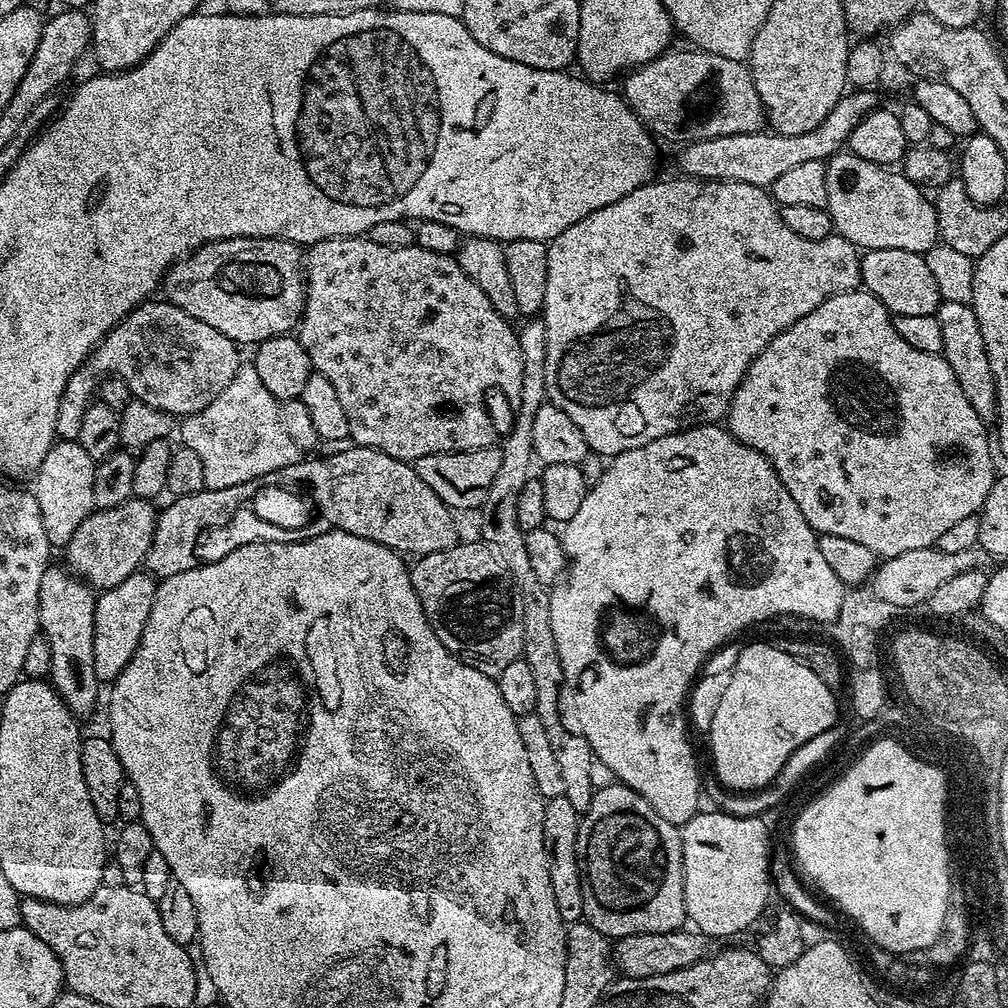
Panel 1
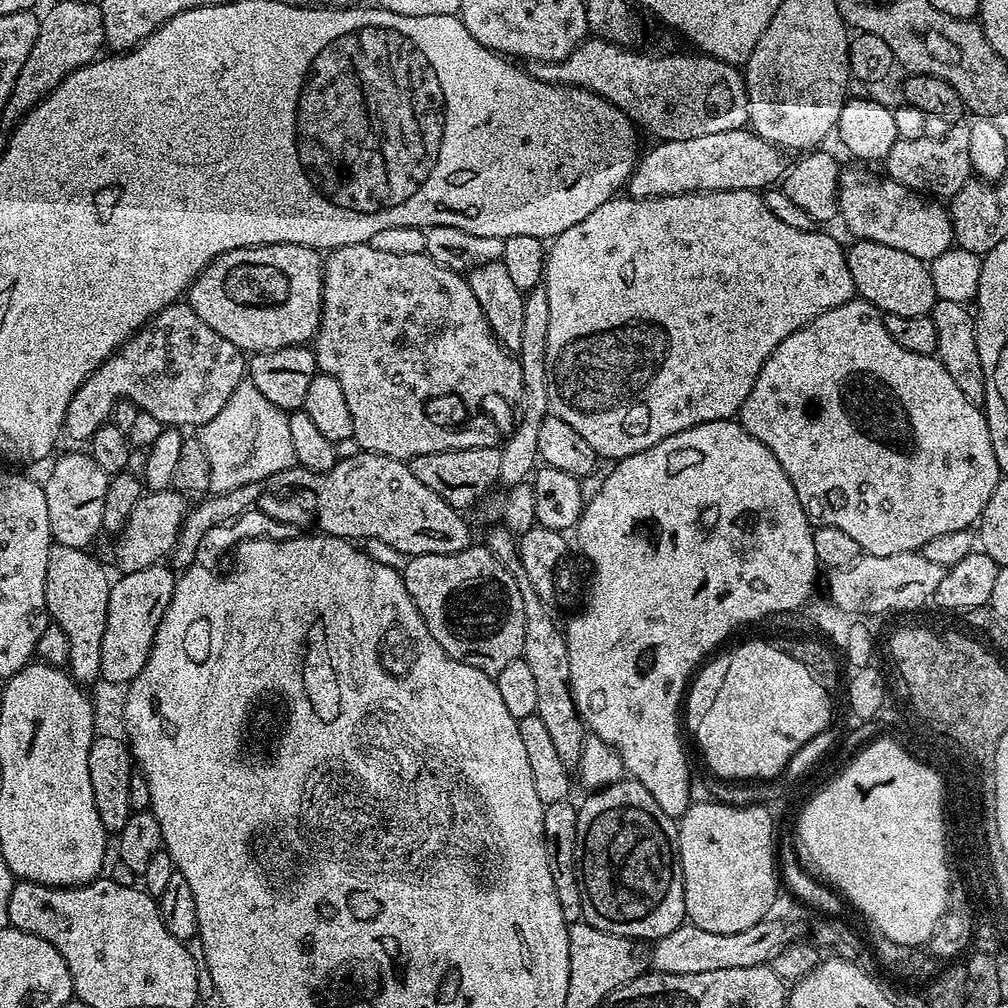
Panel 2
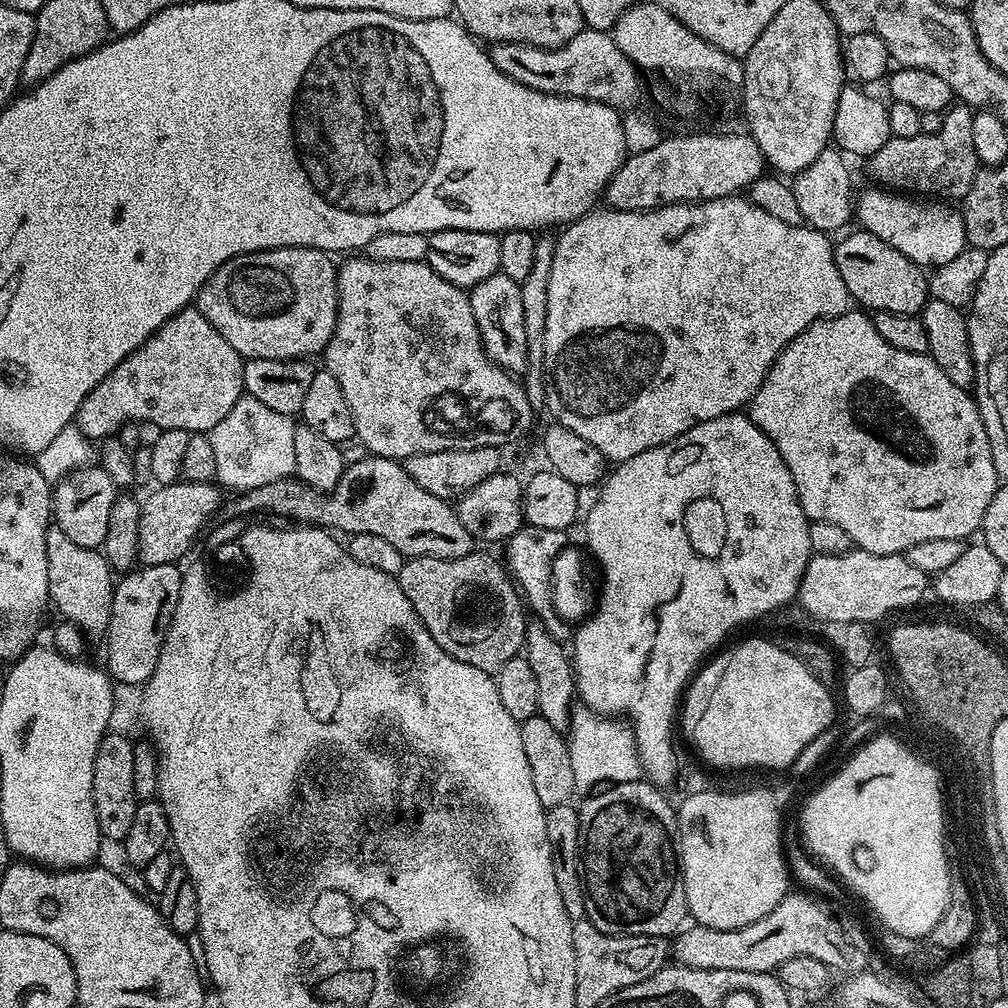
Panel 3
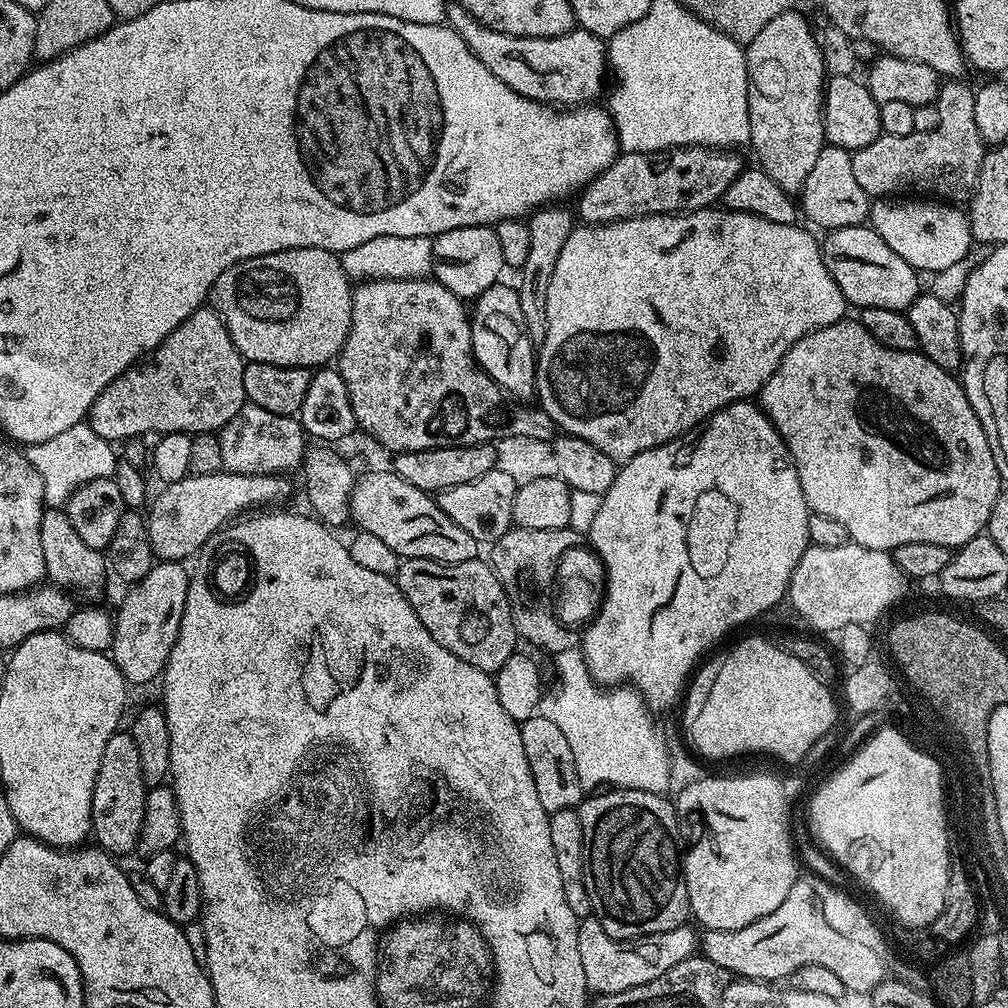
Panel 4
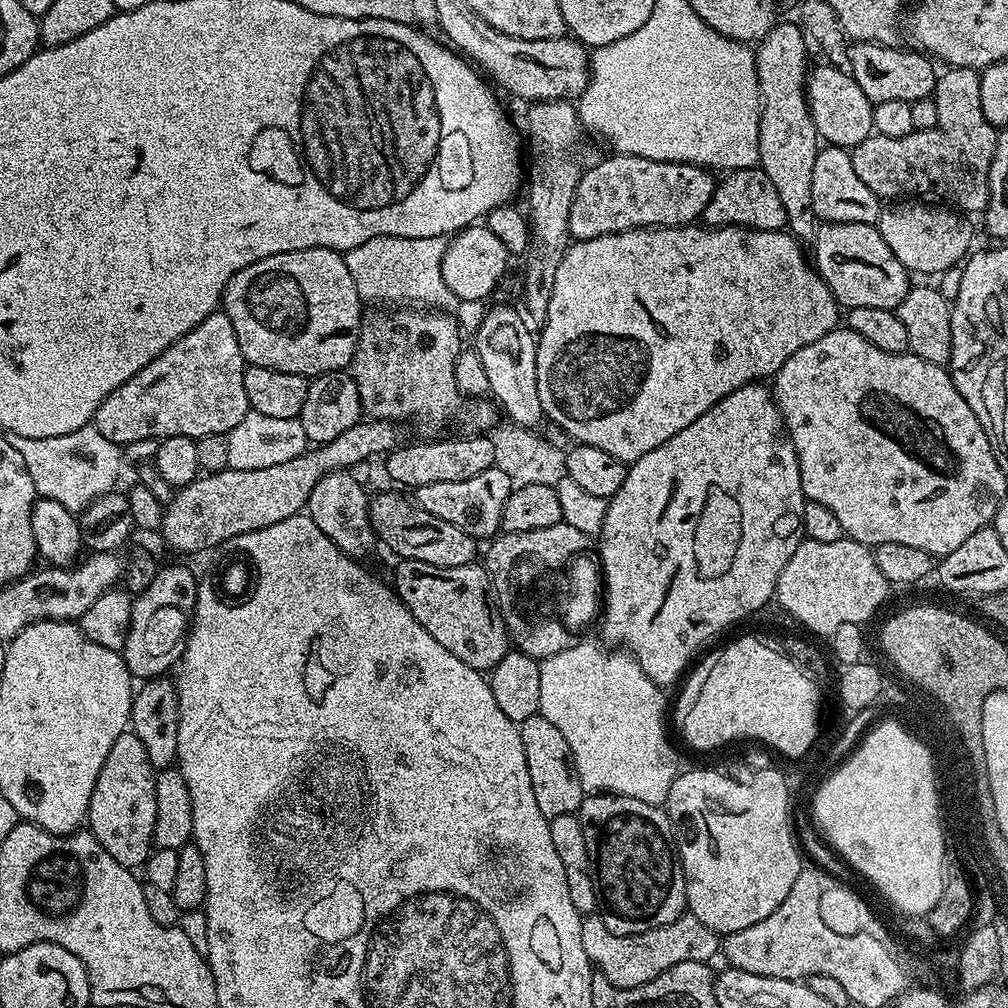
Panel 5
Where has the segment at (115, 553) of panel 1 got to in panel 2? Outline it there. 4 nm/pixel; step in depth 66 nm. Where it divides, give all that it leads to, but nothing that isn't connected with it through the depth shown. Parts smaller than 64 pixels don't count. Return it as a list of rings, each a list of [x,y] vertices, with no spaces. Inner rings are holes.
[[[175,490],[145,491],[130,511],[123,531],[115,537],[116,564],[120,567],[119,571],[125,573],[146,570],[146,566],[161,563],[175,548],[176,540],[180,536],[180,527],[189,511],[189,501]]]

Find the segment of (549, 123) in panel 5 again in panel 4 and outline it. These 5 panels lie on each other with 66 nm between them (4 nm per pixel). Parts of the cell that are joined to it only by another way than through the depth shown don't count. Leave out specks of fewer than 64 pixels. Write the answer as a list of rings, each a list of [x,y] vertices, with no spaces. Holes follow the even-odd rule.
[[[545,206],[537,208],[527,217],[530,230],[530,250],[526,254],[526,262],[518,270],[520,284],[516,288],[518,302],[522,302],[522,318],[526,318],[526,330],[530,334],[533,345],[540,345],[546,338],[546,298],[550,294],[550,277],[554,274],[554,266],[558,263],[558,254],[562,254],[562,246],[566,246],[566,238],[570,238],[574,227],[574,212],[568,206]]]

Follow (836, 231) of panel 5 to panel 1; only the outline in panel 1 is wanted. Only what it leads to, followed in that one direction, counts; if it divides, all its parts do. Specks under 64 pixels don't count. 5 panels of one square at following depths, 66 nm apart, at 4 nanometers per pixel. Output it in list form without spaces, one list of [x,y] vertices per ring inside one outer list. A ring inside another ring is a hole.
[[[869,248],[860,257],[860,282],[863,291],[874,294],[882,306],[886,306],[893,317],[902,314],[936,315],[942,299],[934,275],[927,266],[925,257],[910,250],[886,250]]]

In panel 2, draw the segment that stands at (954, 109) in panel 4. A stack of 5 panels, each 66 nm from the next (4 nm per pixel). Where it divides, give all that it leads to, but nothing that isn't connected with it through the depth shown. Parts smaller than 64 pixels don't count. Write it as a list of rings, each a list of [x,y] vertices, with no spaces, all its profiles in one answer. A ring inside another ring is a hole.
[[[949,127],[946,138],[898,139],[890,148],[890,154],[882,162],[883,171],[894,182],[906,186],[911,192],[921,193],[929,198],[950,198],[962,190],[974,173],[970,166],[970,134],[968,128]]]

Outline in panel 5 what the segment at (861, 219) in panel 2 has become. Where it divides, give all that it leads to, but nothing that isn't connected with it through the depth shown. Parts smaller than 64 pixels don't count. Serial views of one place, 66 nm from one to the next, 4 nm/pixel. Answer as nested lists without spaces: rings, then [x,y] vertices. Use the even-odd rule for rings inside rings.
[[[904,198],[881,207],[878,227],[886,246],[894,250],[894,258],[898,258],[909,273],[921,272],[924,276],[935,277],[948,268],[957,267],[969,255],[973,245],[972,224],[968,220],[971,219],[967,215],[947,206],[933,206],[928,202]]]

